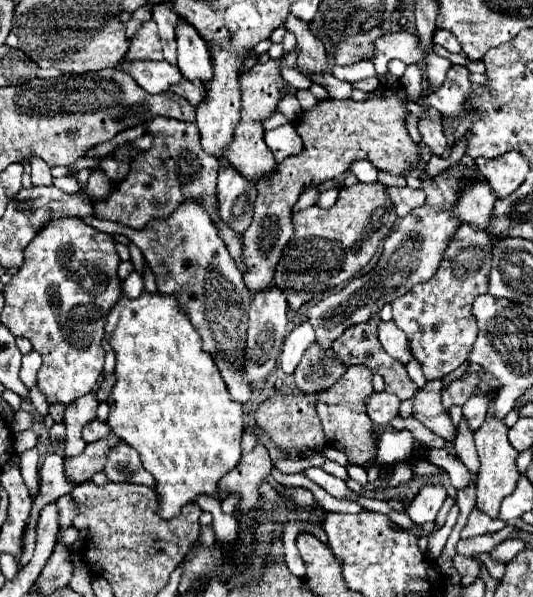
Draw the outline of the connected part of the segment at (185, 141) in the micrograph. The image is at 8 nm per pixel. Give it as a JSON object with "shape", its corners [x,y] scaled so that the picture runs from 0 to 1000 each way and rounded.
{"shape":[[[304,196],[274,206],[274,219],[289,226],[285,246],[274,256],[266,256],[266,266],[251,266],[236,300],[214,310],[195,337],[184,337],[176,343],[180,363],[221,370],[248,384],[266,384],[281,367],[319,360],[319,353],[326,353],[341,337],[371,333],[379,343],[386,343],[386,353],[394,353],[394,363],[409,374],[417,404],[424,407],[432,427],[443,434],[450,454],[458,454],[454,397],[439,394],[439,387],[432,387],[409,363],[402,313],[413,273],[409,266],[402,266],[402,260],[386,260],[379,253],[371,240],[371,213],[364,213],[364,206],[353,203]]]}

